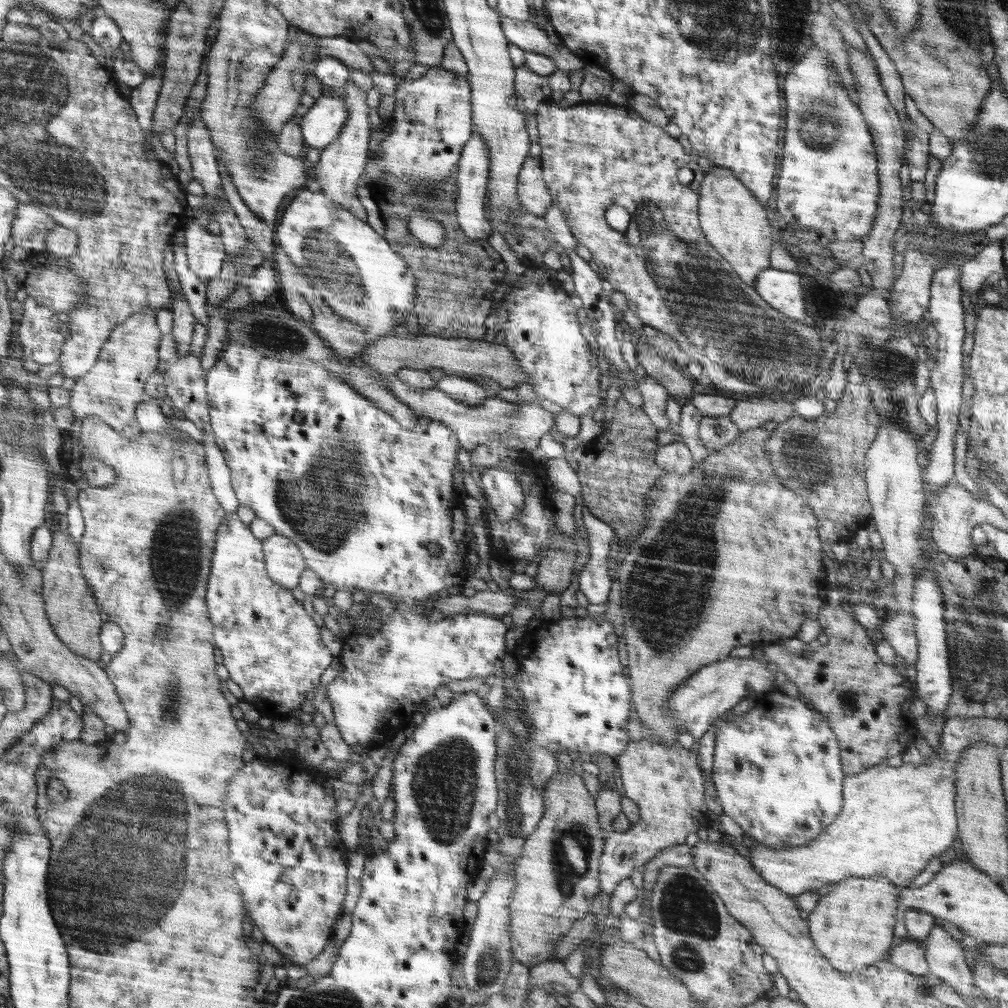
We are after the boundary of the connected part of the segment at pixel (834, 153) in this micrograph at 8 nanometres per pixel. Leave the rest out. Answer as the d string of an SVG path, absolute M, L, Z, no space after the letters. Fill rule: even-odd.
M812 43L786 74L782 84L784 98L788 98L788 122L784 134L783 158L780 160L780 177L776 180L774 207L788 222L789 231L794 228L813 230L822 237L840 242L868 237L880 209L880 158L876 154L867 122L859 108L850 102L843 80L836 74L828 51ZM810 110L814 110L818 116L806 120L806 112L810 114ZM820 116L826 116L828 120L824 118L820 122ZM802 124L802 134L808 144L800 138ZM828 146L830 150L822 150Z

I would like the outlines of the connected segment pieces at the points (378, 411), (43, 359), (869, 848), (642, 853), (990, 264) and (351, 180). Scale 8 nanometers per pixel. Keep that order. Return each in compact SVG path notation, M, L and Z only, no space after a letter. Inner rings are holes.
M230 342L214 363L214 366L205 373L205 392L209 406L211 427L215 433L215 440L221 447L225 463L231 472L231 485L240 505L248 506L255 512L255 516L269 522L275 527L275 532L286 535L295 542L304 558L307 559L307 568L313 570L325 587L334 590L352 590L359 595L380 593L386 598L397 602L394 614L384 618L384 622L376 635L359 635L355 640L348 635L343 640L341 654L338 656L344 670L327 686L327 695L334 712L334 724L346 744L358 744L365 749L384 745L405 726L412 723L411 718L417 710L418 704L424 702L428 696L434 694L438 687L444 687L449 682L464 682L467 678L488 678L490 674L500 674L500 670L508 671L513 657L508 652L508 622L503 617L492 617L486 614L458 614L455 617L444 618L441 622L429 622L428 614L424 614L426 600L436 595L438 590L446 590L454 584L464 585L464 580L470 574L464 570L464 558L469 552L468 544L464 542L466 534L466 518L464 518L464 504L454 492L454 466L458 448L462 448L456 440L454 431L439 420L432 420L427 416L417 415L417 425L408 430L400 426L391 414L378 406L367 396L355 391L350 385L334 378L319 362L313 360L284 360L268 358L250 346ZM428 544L438 544L440 556L428 552Z
M28 297L22 302L23 318L18 325L18 338L24 355L40 364L52 364L60 358L64 349L64 336L60 322L51 308Z
M959 756L924 757L922 763L873 766L843 782L844 814L806 845L776 850L747 840L750 859L772 886L786 894L800 896L818 890L828 882L880 873L904 887L934 858L953 846L957 836L954 816L955 768Z
M643 738L639 741L632 741L627 746L626 752L619 754L614 760L624 787L624 797L638 805L640 820L633 823L628 830L614 831L606 838L604 854L601 854L599 863L599 887L602 892L611 896L619 882L626 878L630 879L633 869L646 865L662 849L684 844L690 832L697 832L702 826L710 824L708 819L710 810L705 803L705 780L695 750L682 747L677 740L662 745Z
M988 242L985 248L976 256L962 261L961 291L969 296L974 292L979 292L990 274L1002 272L1003 270L1001 242Z
M349 80L341 89L344 95L344 102L348 107L348 120L344 123L344 129L340 131L339 139L322 149L320 161L313 168L313 179L322 187L321 192L326 194L334 202L350 210L356 218L363 219L366 222L366 209L356 193L356 188L361 184L361 178L366 170L366 156L368 156L368 142L370 140L370 121L368 114L371 109L368 108L367 92L361 90Z

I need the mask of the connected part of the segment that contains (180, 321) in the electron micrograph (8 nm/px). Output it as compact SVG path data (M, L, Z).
M176 294L172 299L173 329L172 336L176 338L177 354L176 359L190 356L190 345L193 339L194 325L196 319L192 316L190 305L184 295Z

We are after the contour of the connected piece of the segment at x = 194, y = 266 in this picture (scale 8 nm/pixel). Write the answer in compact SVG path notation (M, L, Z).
M195 221L185 228L184 236L188 266L206 283L220 273L226 258L224 244L219 236Z

